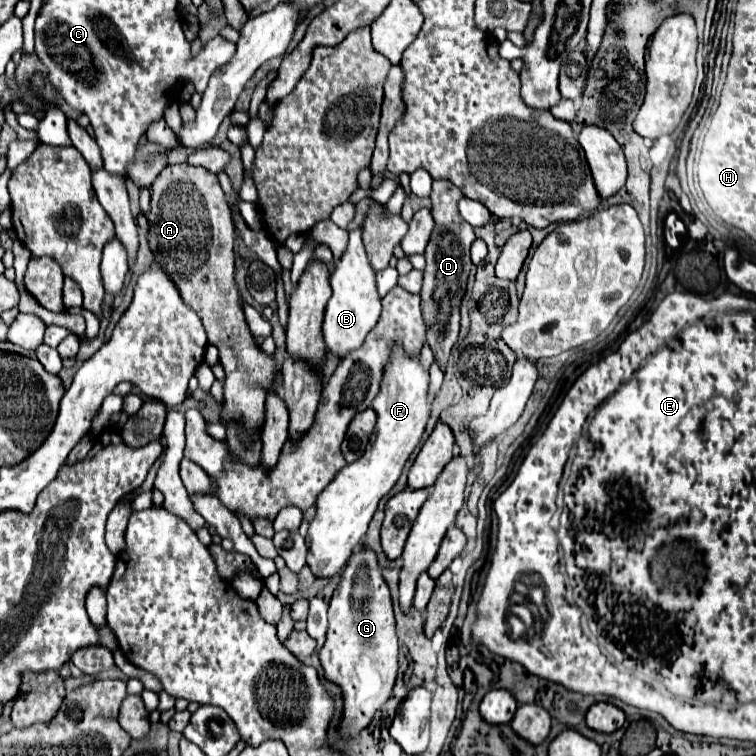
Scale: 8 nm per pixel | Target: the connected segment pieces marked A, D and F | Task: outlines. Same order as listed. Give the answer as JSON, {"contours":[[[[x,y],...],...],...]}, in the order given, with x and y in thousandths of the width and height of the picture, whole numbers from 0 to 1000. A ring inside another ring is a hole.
{"contours":[[[[247,216],[221,218],[200,245],[200,276],[194,284],[197,292],[197,327],[205,340],[205,348],[213,348],[213,356],[231,374],[242,401],[266,419],[274,448],[279,456],[290,462],[292,483],[300,493],[298,501],[298,530],[295,530],[295,552],[319,554],[327,565],[345,565],[351,554],[351,515],[361,512],[364,501],[364,478],[361,472],[351,472],[340,454],[327,438],[324,417],[319,409],[319,393],[311,377],[311,300],[306,290],[306,276],[300,261],[287,239],[287,231],[274,226],[271,221],[255,221]]],[[[591,237],[573,239],[570,282],[575,290],[575,303],[560,335],[565,343],[565,353],[562,353],[562,369],[560,369],[560,382],[557,382],[557,409],[560,409],[562,427],[573,433],[578,440],[578,451],[565,451],[565,456],[570,459],[575,470],[575,480],[581,483],[583,491],[589,491],[594,464],[607,446],[607,406],[610,406],[610,396],[615,390],[620,358],[626,351],[620,340],[620,327],[628,319],[628,306],[604,279],[604,266],[610,261],[612,261],[610,250],[604,250],[597,239]]],[[[528,459],[522,462],[517,478],[509,485],[507,493],[507,504],[504,504],[504,517],[501,522],[493,528],[493,541],[499,546],[499,562],[491,578],[491,586],[485,589],[483,599],[464,615],[456,615],[443,634],[427,647],[427,652],[419,660],[419,681],[417,687],[409,692],[406,704],[407,731],[405,745],[411,750],[417,763],[440,763],[448,758],[448,753],[462,742],[467,726],[478,718],[480,708],[485,705],[485,694],[504,663],[507,655],[512,655],[520,642],[525,639],[533,615],[538,612],[541,602],[546,599],[546,594],[552,591],[560,567],[565,562],[567,546],[570,546],[570,536],[565,530],[565,509],[567,509],[567,493],[554,483],[552,472],[538,472]]]]}

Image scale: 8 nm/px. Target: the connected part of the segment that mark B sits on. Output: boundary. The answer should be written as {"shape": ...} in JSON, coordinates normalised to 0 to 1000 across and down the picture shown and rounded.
{"shape":[[[478,300],[467,303],[462,308],[462,327],[456,337],[446,345],[443,358],[438,364],[438,382],[440,390],[430,409],[430,425],[427,425],[427,446],[430,459],[435,467],[456,472],[459,467],[475,462],[485,446],[485,440],[496,433],[501,414],[504,414],[504,393],[499,390],[496,380],[496,361],[485,345],[480,321],[478,321]]]}

